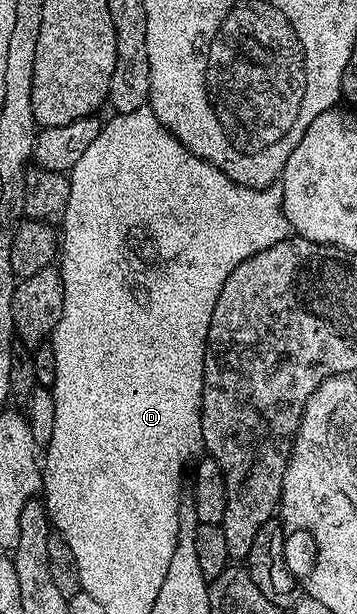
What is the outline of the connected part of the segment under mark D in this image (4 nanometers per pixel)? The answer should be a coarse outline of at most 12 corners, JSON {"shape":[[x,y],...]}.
{"shape":[[148,106],[68,172],[43,502],[159,597],[211,313],[290,238]]}

